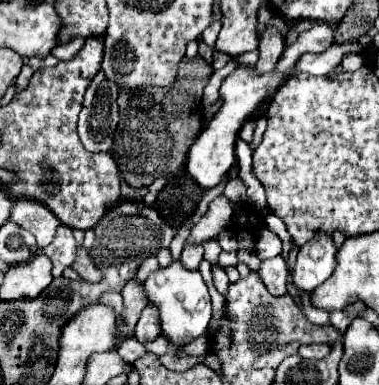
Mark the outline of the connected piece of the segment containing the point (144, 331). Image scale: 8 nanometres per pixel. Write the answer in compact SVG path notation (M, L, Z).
M149 303L143 311L141 311L141 317L135 325L135 337L143 343L143 341L151 341L155 337L161 335L161 329L159 329L159 311L153 303Z

